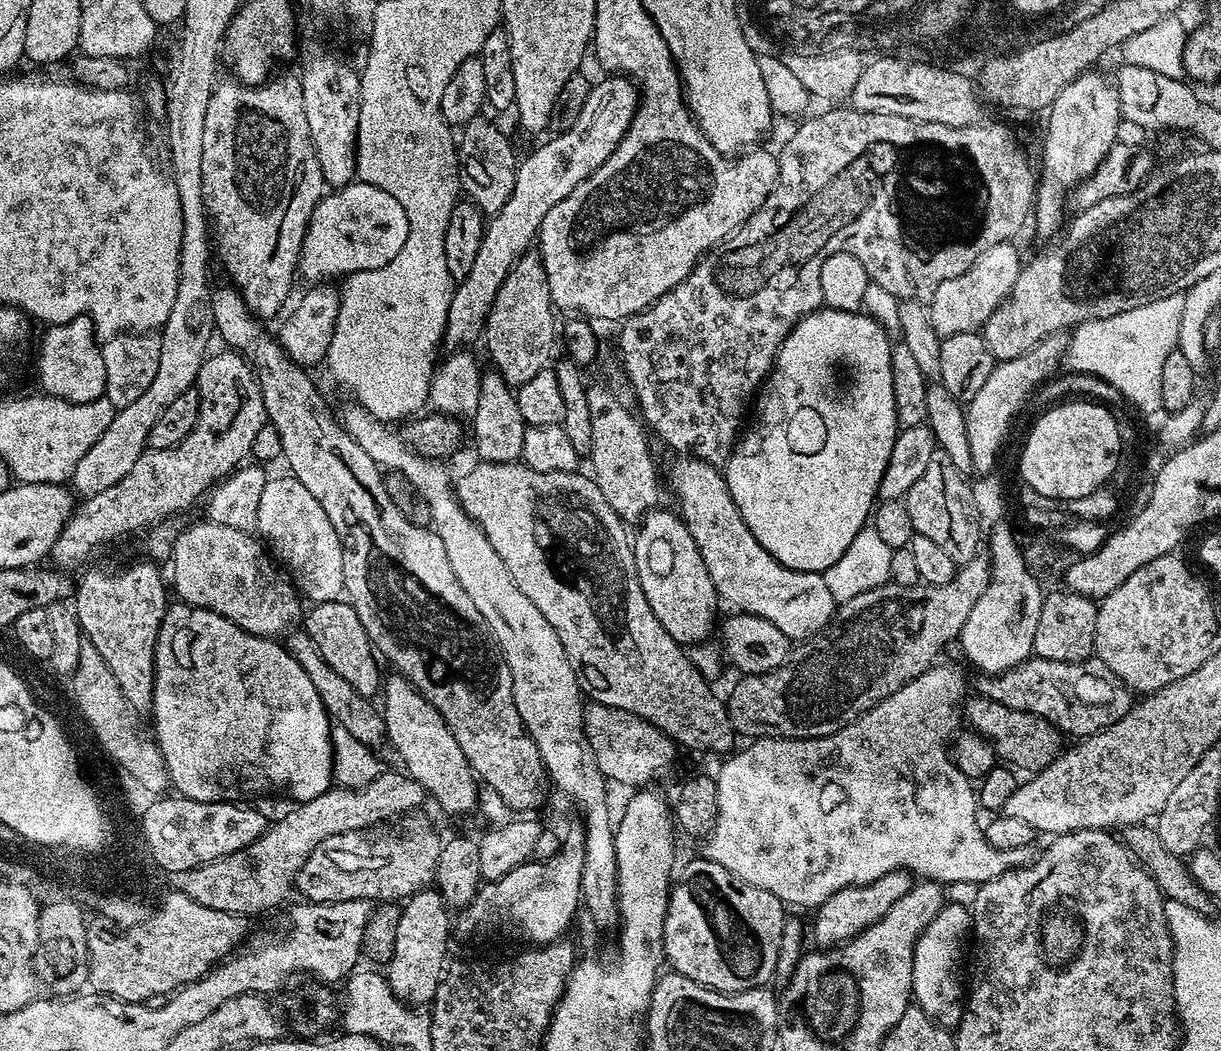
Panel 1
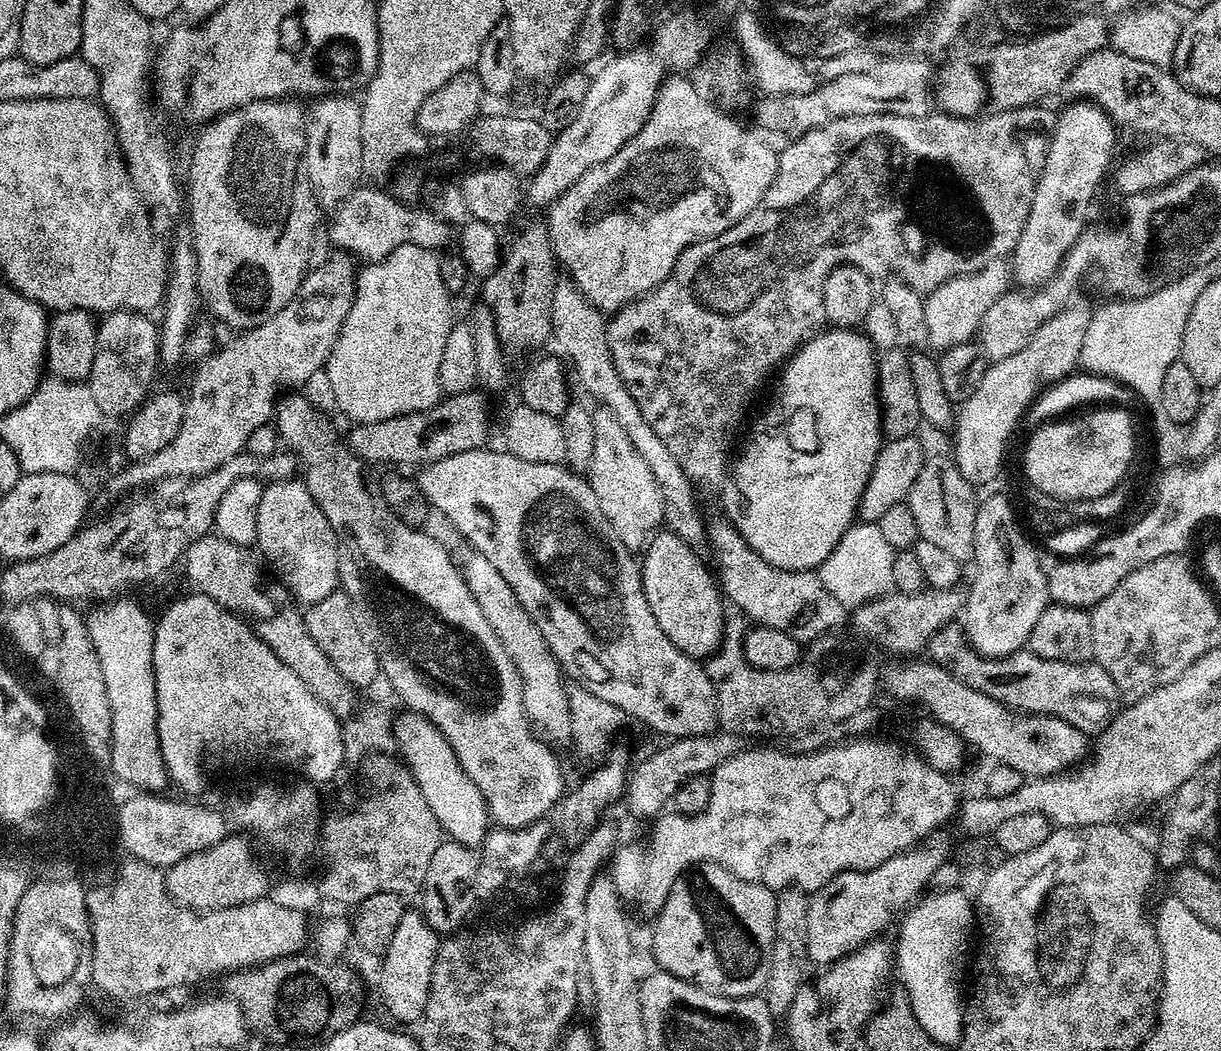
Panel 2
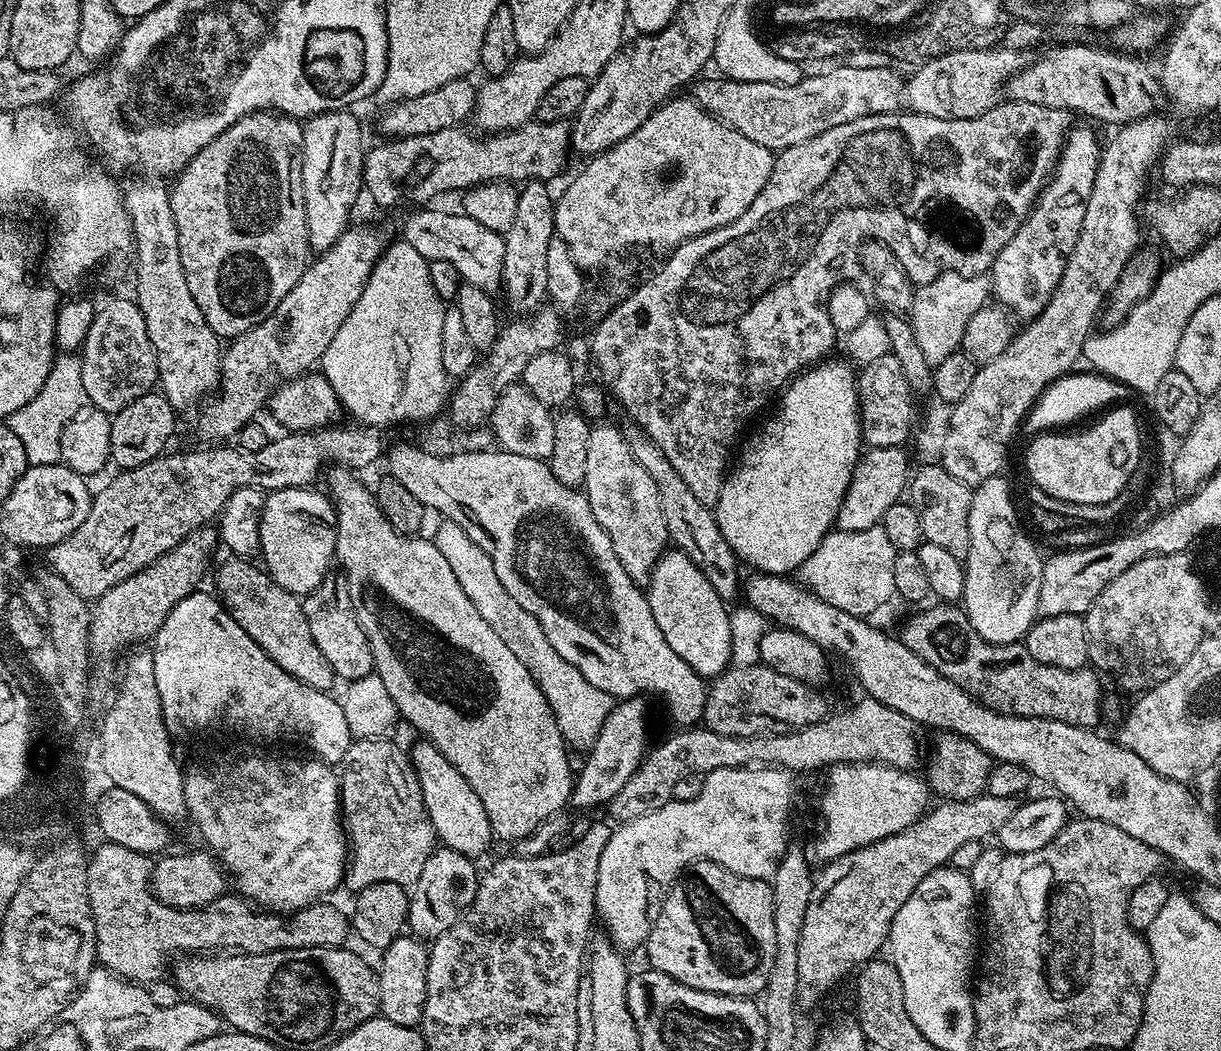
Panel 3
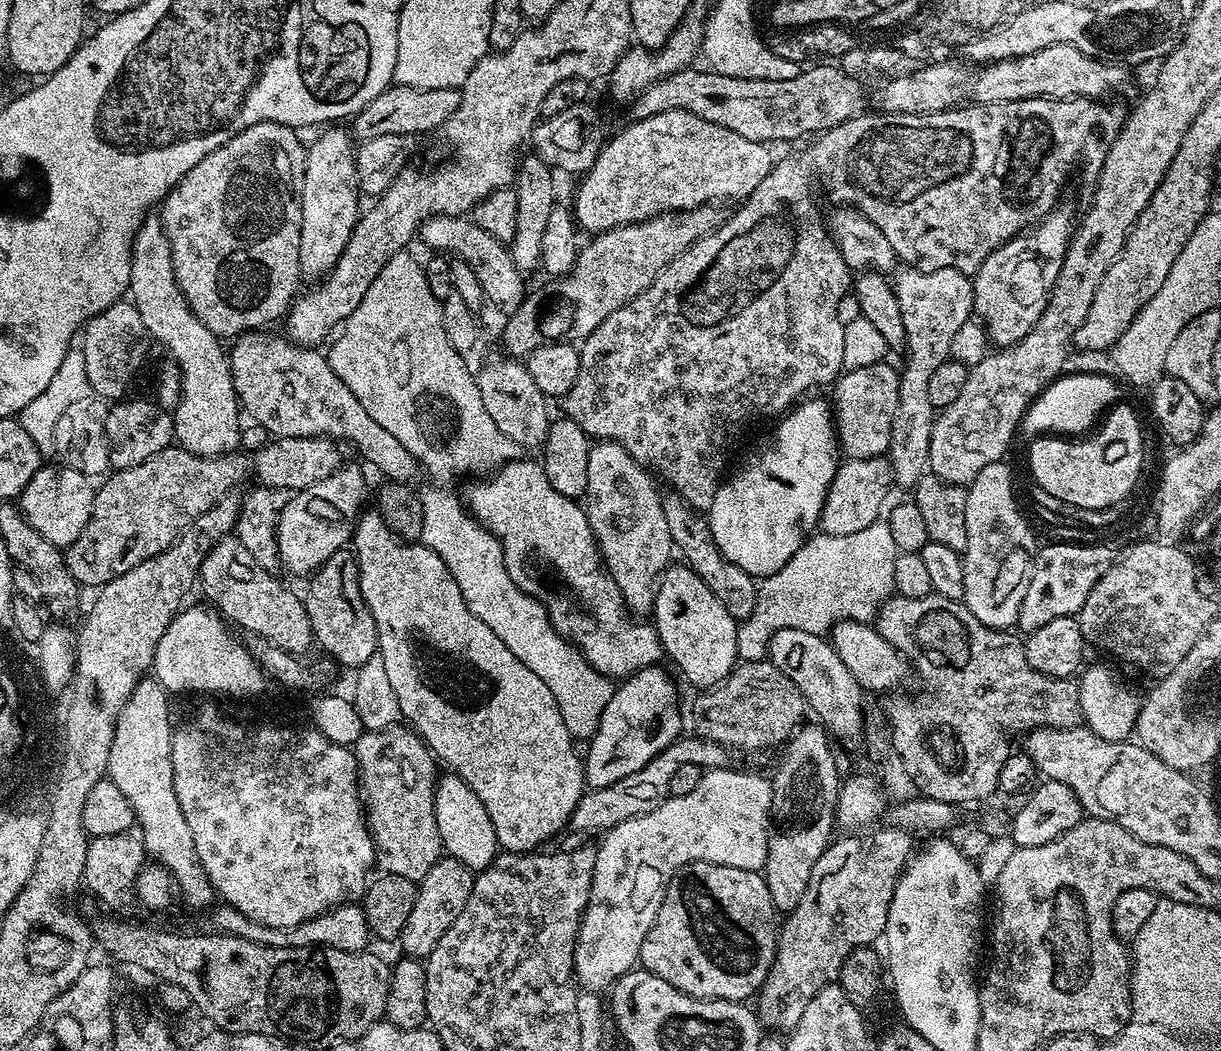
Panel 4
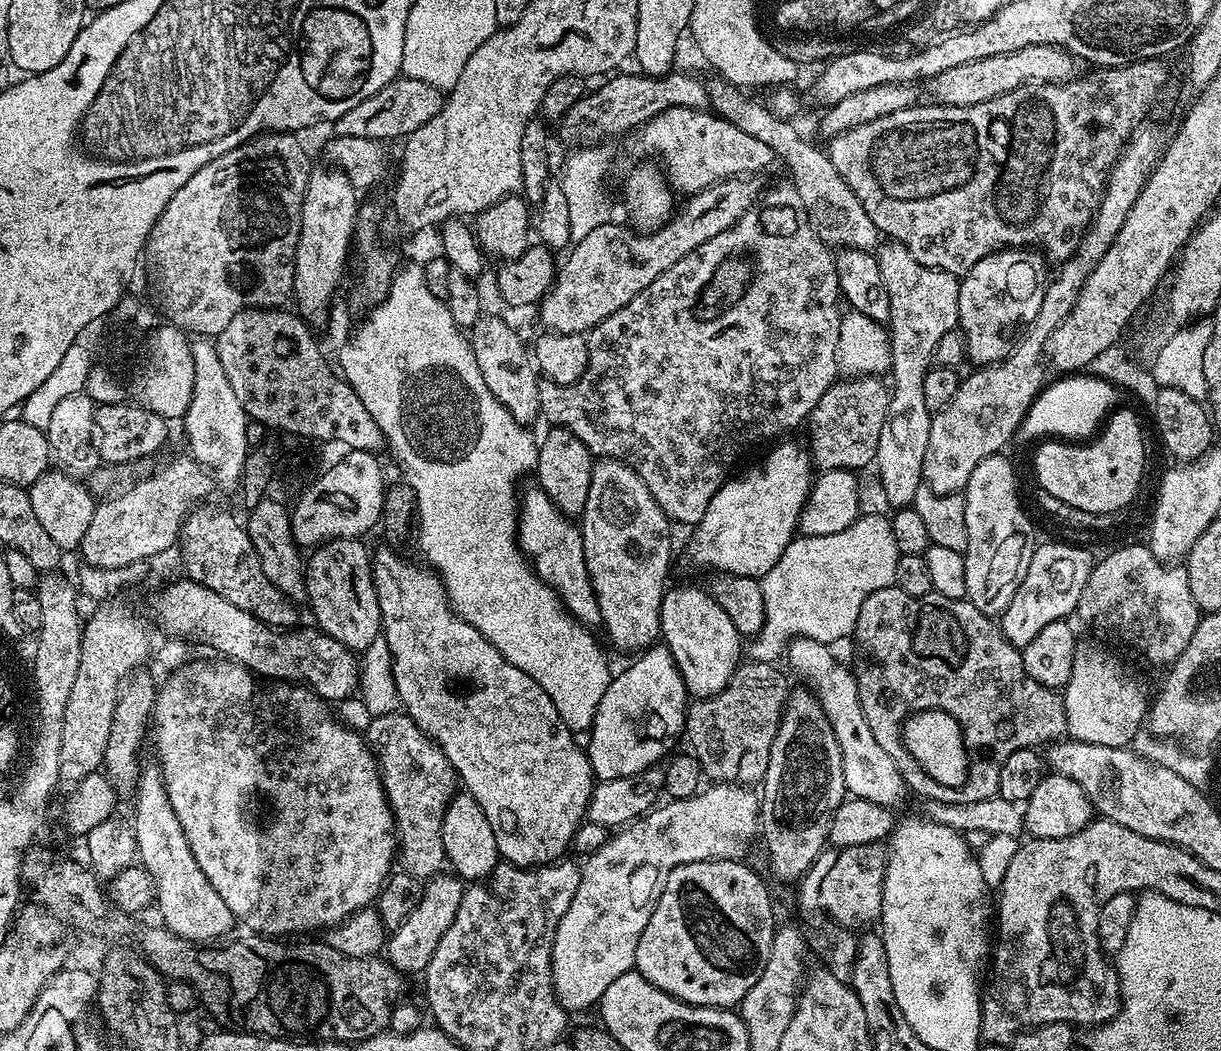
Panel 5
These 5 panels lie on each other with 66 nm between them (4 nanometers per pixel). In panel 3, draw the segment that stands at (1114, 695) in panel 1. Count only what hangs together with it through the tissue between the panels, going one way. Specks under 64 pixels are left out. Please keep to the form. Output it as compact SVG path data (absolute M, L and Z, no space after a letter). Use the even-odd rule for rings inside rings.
M940 602L940 603L937 603L935 606L937 608L925 607L923 610L920 610L920 611L925 610L925 612L920 612L917 614L917 616L910 617L908 622L904 626L904 633L902 633L902 639L904 641L904 645L906 645L910 650L914 650L914 654L918 654L918 658L922 658L923 660L926 661L927 664L929 664L930 666L934 666L934 670L938 670L939 672L941 672L943 676L945 676L946 678L950 680L950 682L954 682L955 684L958 685L959 688L964 688L965 691L969 692L970 695L972 695L972 697L975 700L980 701L980 703L983 704L984 707L993 708L996 712L1000 712L1004 716L1029 716L1030 718L1050 718L1051 720L1057 720L1058 722L1066 722L1070 726L1078 726L1079 728L1095 729L1097 727L1096 723L1098 723L1100 720L1100 680L1101 680L1101 677L1097 675L1097 673L1093 671L1091 667L1085 666L1083 668L1079 668L1078 670L1074 670L1073 672L1071 672L1070 670L1062 670L1058 666L1046 666L1045 664L1043 664L1042 662L1038 662L1034 658L1030 658L1030 650L1026 650L1024 648L1023 643L1017 642L1015 644L991 644L990 642L986 642L985 640L983 640L981 636L978 634L978 630L974 630L974 626L970 626L970 618L968 617L968 615L966 615L966 613L964 613L963 607L953 606L951 603L948 603L948 602Z

